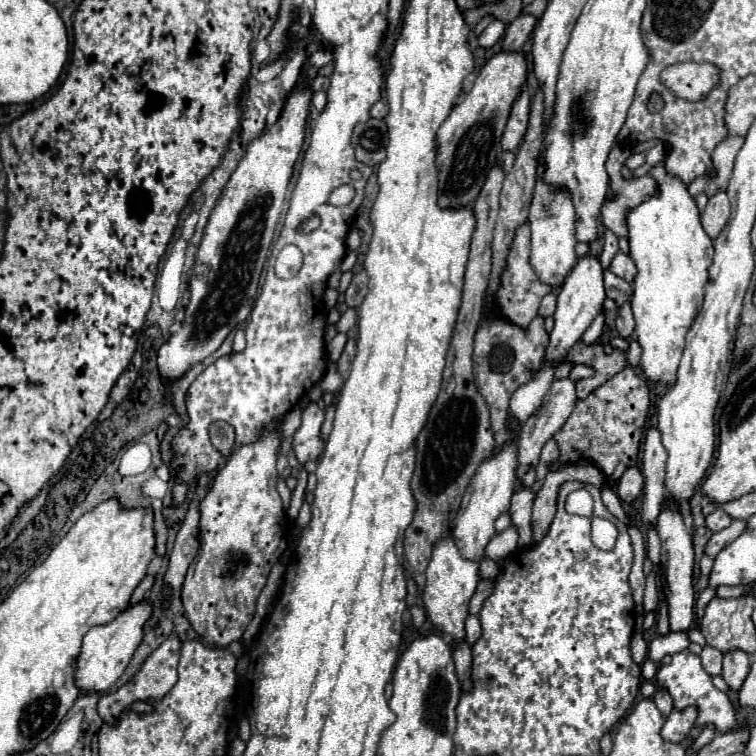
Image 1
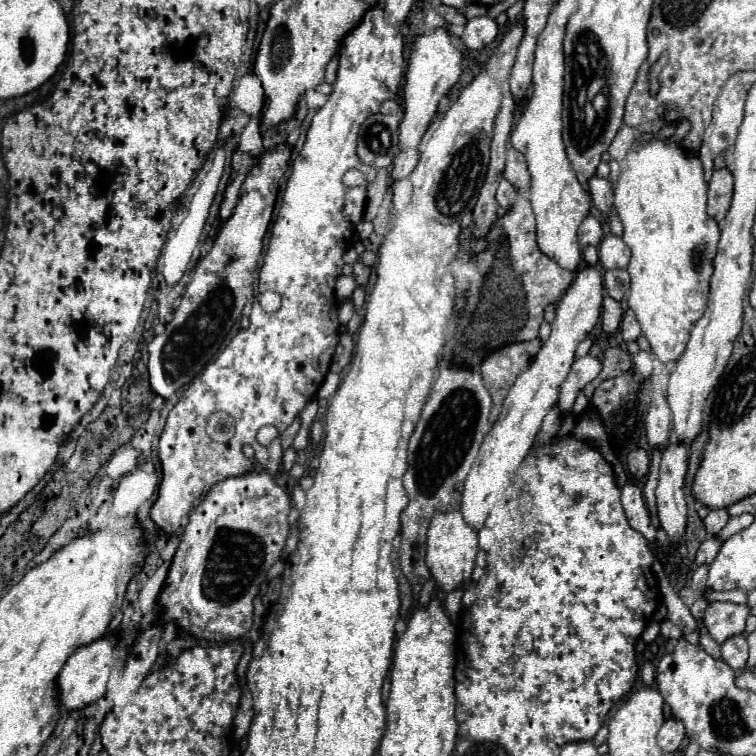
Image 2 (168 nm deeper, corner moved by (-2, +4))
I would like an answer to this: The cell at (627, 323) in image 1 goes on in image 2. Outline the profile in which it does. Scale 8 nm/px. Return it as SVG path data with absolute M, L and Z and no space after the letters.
M626 310L624 312L624 318L622 318L622 336L624 340L636 340L640 336L640 324L636 320L636 314L632 310Z

